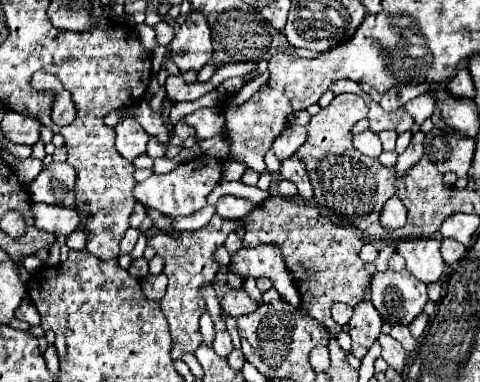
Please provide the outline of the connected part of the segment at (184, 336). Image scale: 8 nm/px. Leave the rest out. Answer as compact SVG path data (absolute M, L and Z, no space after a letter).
M213 218L199 230L193 232L181 232L177 238L169 234L157 234L147 240L147 244L155 246L157 254L165 258L165 276L169 278L167 294L161 300L161 310L169 322L169 332L173 338L171 358L181 360L185 352L195 352L197 346L203 342L199 332L199 316L205 310L205 298L201 294L201 288L215 282L215 276L219 272L219 264L213 260L215 250L227 240L227 234L237 230L243 222L229 222L225 218Z

